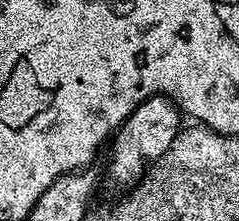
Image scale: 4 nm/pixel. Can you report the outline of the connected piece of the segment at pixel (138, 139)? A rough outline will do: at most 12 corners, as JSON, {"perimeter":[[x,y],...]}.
{"perimeter":[[143,101],[113,134],[109,175],[125,187],[167,153],[175,102]]}

